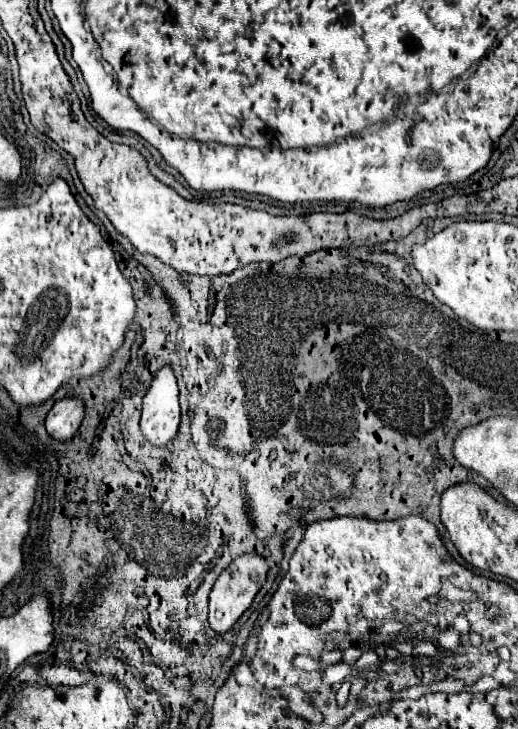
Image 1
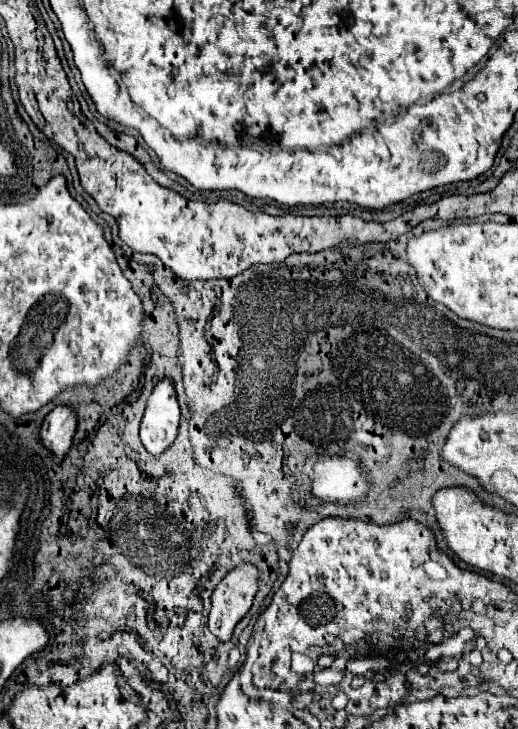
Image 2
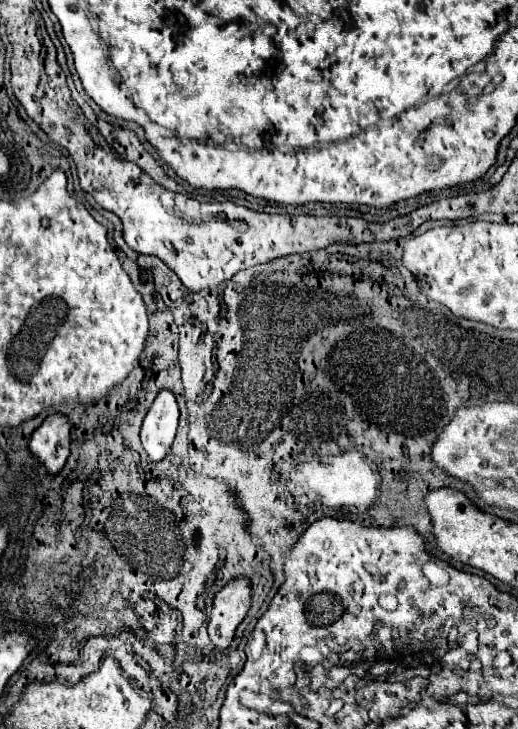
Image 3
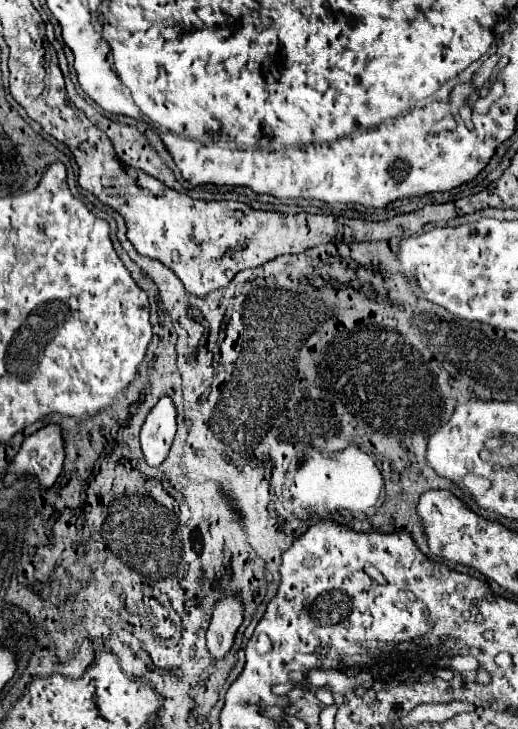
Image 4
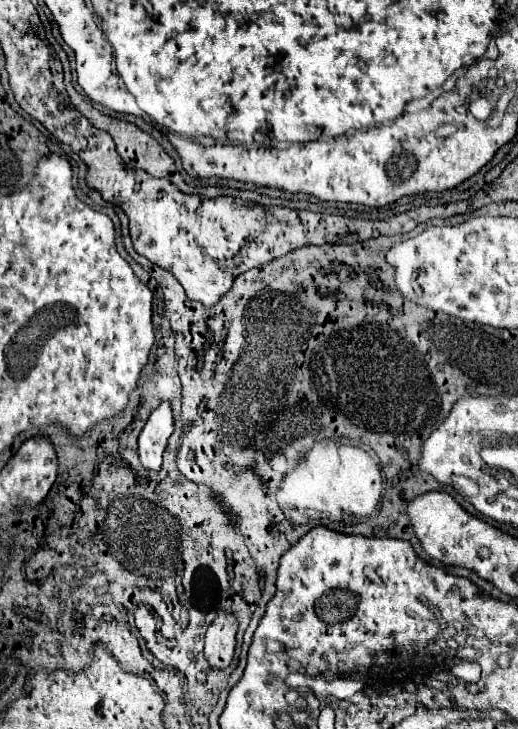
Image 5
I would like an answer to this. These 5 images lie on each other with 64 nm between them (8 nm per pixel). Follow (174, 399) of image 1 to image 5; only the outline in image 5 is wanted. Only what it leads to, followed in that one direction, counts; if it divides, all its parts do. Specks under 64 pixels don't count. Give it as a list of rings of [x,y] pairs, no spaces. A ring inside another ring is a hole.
[[[162,402],[148,418],[146,426],[138,436],[138,456],[144,468],[160,470],[162,454],[166,450],[166,442],[174,432],[172,408],[168,402]]]

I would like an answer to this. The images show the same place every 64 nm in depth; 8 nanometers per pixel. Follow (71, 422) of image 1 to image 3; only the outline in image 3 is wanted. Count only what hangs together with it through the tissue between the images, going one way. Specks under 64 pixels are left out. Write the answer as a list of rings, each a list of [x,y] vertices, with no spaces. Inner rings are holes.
[[[62,414],[48,416],[30,436],[28,450],[46,468],[48,476],[56,476],[70,454],[70,422]]]

